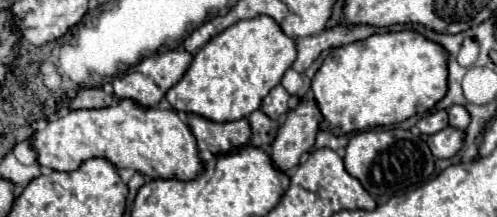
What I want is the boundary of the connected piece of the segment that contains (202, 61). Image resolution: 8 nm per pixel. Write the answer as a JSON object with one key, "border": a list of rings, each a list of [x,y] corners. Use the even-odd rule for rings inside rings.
{"border":[[[256,16],[240,20],[194,54],[190,68],[182,80],[170,88],[166,100],[174,110],[194,112],[214,122],[240,120],[260,108],[264,96],[280,84],[294,60],[296,42],[282,32],[274,18]]]}

